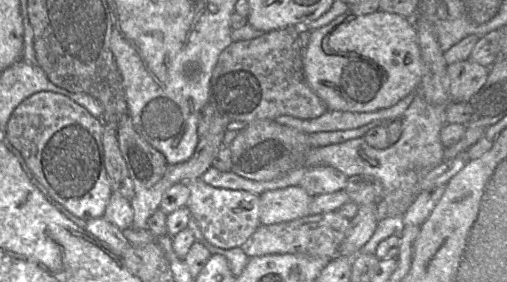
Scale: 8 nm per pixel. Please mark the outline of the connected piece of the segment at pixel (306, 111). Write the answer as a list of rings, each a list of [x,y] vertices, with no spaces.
[[[288,27],[264,33],[252,40],[232,42],[221,52],[210,84],[209,103],[213,108],[211,125],[207,133],[199,138],[195,152],[189,160],[176,165],[168,164],[158,183],[135,192],[130,201],[134,228],[146,229],[148,218],[159,209],[162,196],[171,186],[200,179],[211,167],[231,122],[248,124],[261,119],[275,120],[281,115],[310,120],[320,117],[328,110],[305,80],[303,51],[297,27]]]

